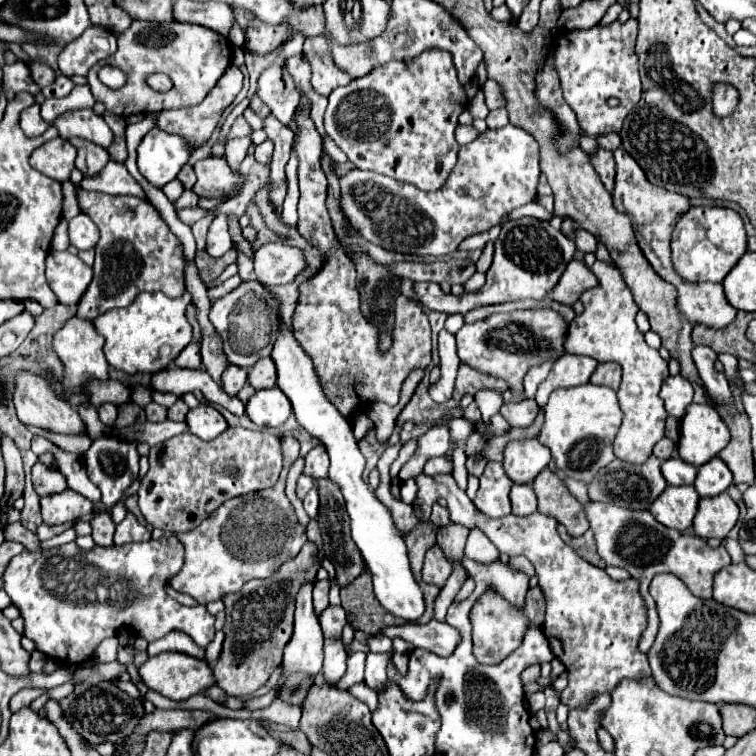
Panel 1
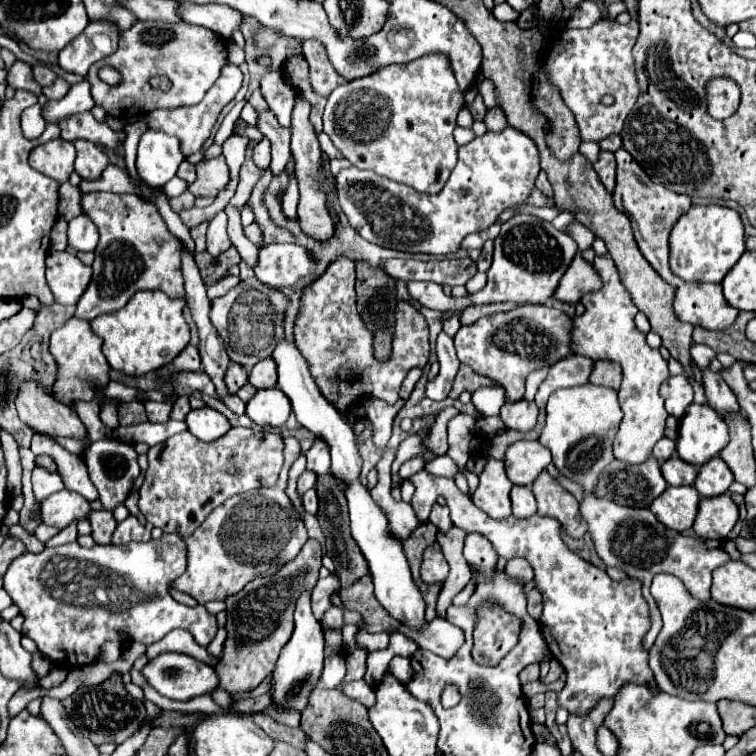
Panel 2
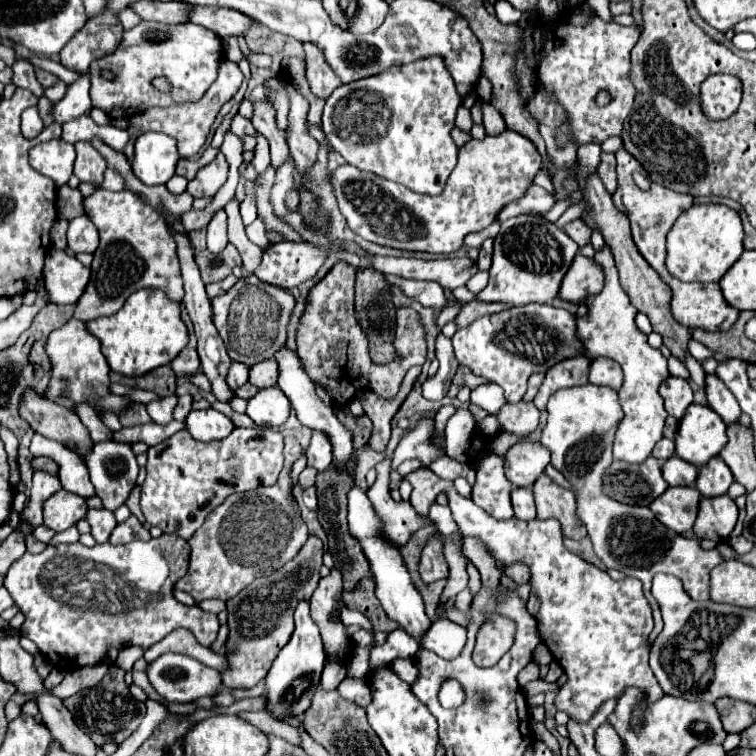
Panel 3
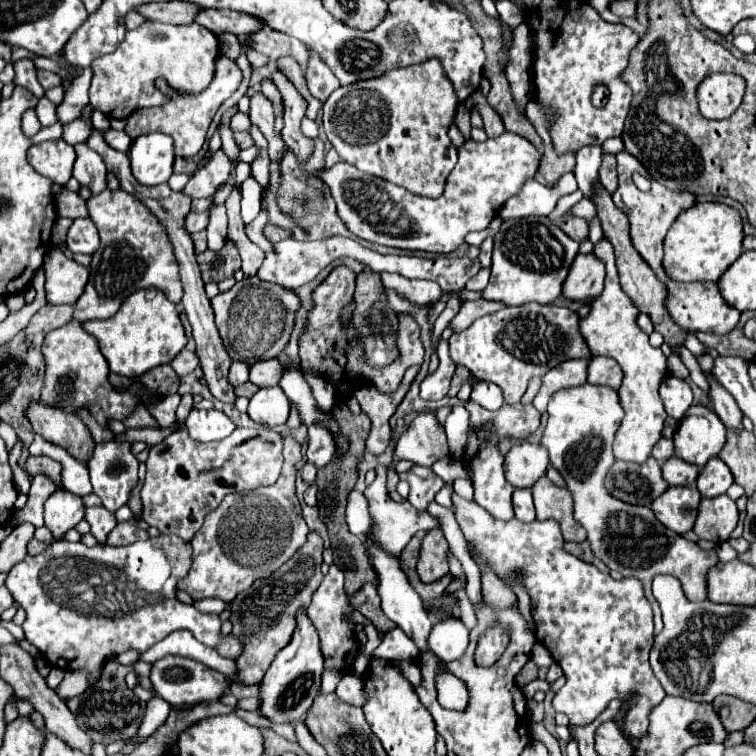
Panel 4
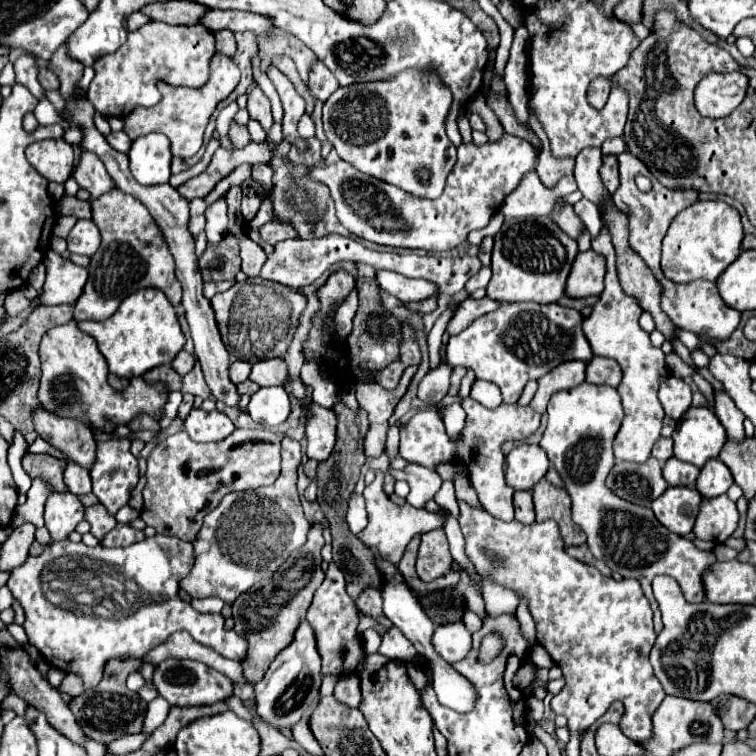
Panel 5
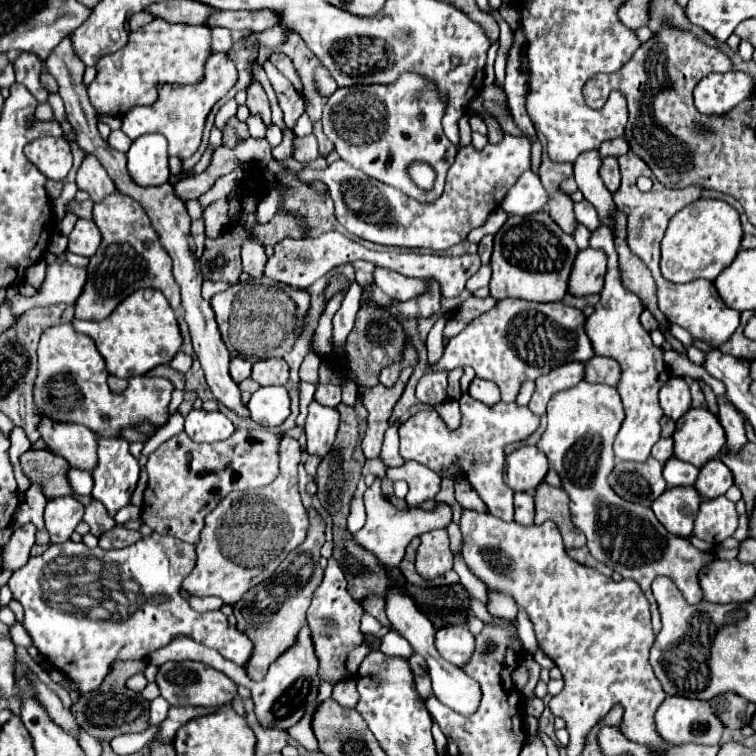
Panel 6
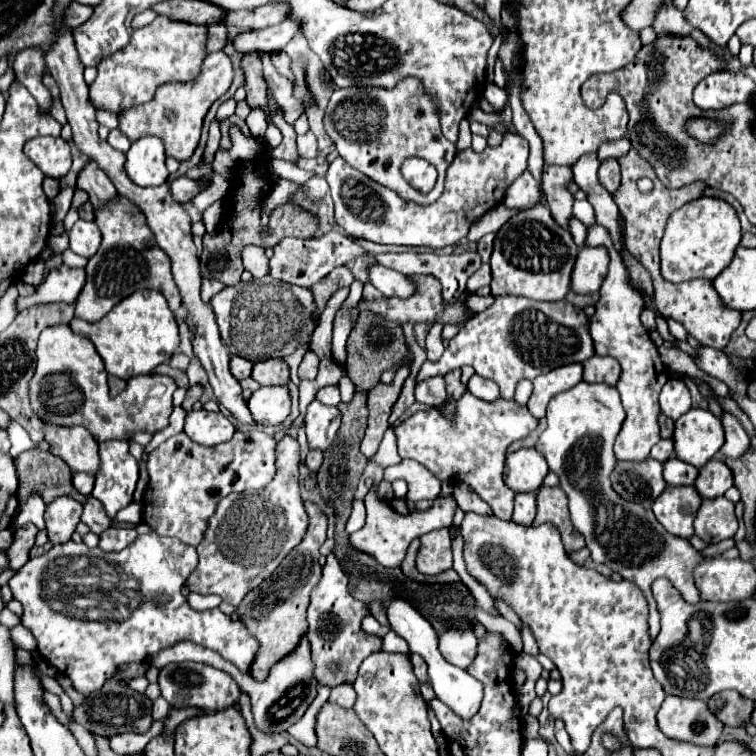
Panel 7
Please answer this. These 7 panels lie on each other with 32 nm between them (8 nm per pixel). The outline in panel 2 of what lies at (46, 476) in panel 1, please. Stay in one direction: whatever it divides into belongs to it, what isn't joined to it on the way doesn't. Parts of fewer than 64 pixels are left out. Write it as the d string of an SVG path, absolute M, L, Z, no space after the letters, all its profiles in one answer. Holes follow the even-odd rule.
M34 468L32 472L32 486L34 486L34 500L36 500L36 520L40 518L40 504L42 500L46 500L50 494L58 492L64 488L62 484L62 478L58 472L46 472L44 468Z

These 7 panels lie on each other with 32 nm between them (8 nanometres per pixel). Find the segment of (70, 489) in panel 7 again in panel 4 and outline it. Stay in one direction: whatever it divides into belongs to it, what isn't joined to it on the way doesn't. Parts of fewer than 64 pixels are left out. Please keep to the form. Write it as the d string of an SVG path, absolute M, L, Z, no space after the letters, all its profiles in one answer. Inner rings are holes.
M28 456L26 464L24 464L26 472L30 476L36 476L36 474L44 474L48 476L58 488L62 488L62 464L48 458L48 456Z

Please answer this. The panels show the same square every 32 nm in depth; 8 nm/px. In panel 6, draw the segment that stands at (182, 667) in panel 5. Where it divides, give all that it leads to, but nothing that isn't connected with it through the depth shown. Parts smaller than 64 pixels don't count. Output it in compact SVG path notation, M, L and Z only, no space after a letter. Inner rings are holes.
M166 662L158 668L156 684L160 688L160 694L168 700L170 706L202 706L202 708L216 708L224 706L234 700L236 696L236 684L222 672L202 664L202 662Z

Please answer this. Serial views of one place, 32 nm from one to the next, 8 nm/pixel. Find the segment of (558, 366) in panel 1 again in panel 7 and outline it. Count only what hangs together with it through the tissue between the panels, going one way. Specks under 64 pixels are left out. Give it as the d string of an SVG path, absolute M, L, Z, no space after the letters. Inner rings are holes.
M568 364L568 366L556 368L548 374L540 374L538 378L534 378L534 390L532 390L532 396L526 404L530 414L536 420L542 420L546 416L548 402L556 394L576 386L580 380L582 380L582 364Z

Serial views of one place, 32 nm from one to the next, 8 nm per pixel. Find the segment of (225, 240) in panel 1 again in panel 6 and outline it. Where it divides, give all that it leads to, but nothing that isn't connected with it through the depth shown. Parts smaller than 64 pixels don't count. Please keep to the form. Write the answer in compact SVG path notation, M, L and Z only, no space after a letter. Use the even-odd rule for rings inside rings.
M218 200L204 210L206 236L218 236L220 228L228 224L228 200Z

